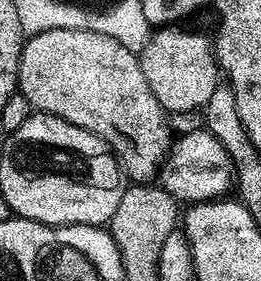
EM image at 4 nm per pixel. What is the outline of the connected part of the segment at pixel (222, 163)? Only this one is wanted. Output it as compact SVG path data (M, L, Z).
M207 129L179 136L173 142L167 159L158 172L159 186L169 191L181 204L211 203L225 198L224 195L234 187L232 158L222 149L222 141Z

